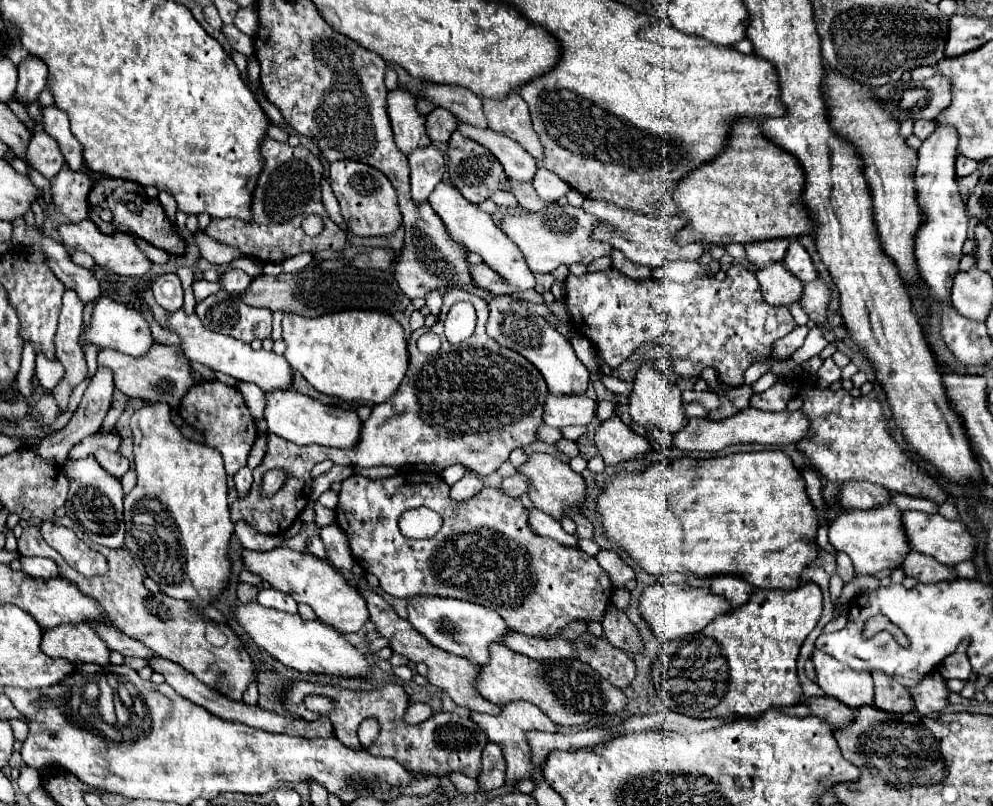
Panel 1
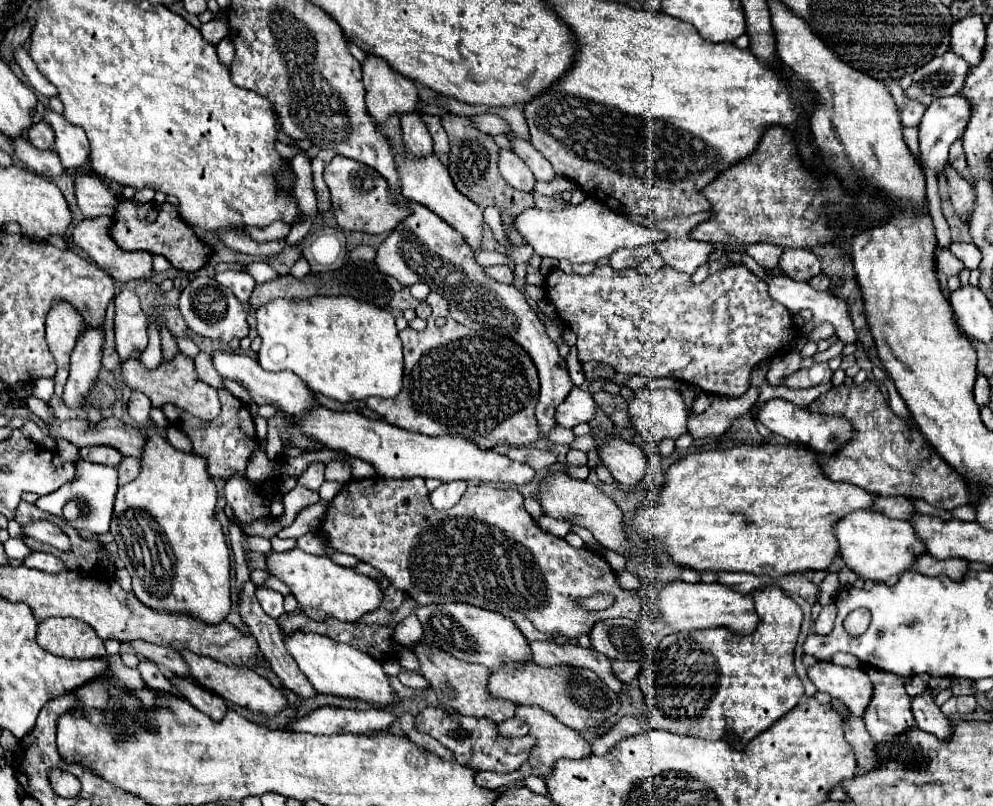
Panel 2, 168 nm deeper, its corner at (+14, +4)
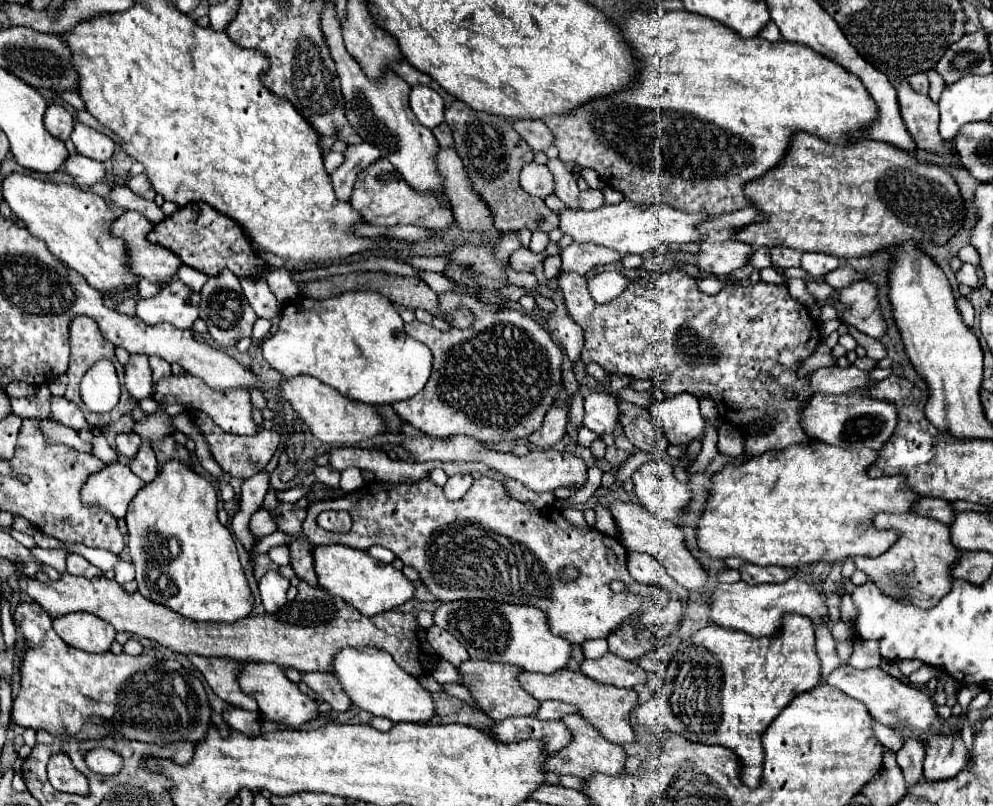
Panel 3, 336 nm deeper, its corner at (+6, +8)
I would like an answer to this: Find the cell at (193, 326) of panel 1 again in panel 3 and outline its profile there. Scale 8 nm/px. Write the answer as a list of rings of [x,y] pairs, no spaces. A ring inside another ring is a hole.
[[[296,375],[296,377],[288,377],[288,379],[278,381],[278,393],[282,399],[286,399],[294,407],[298,419],[302,423],[306,423],[310,433],[316,439],[320,439],[322,443],[354,445],[358,441],[366,441],[372,435],[384,431],[384,421],[380,419],[378,411],[372,405],[344,397],[338,391],[334,391],[332,387],[314,379],[312,375]]]

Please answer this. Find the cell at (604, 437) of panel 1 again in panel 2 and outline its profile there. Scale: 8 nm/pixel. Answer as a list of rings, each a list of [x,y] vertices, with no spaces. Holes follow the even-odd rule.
[[[592,431],[596,439],[596,449],[598,455],[602,457],[604,465],[612,473],[612,477],[628,487],[638,485],[646,473],[646,455],[642,449],[634,443],[626,443],[622,439],[608,439],[608,437],[598,437],[596,431]]]

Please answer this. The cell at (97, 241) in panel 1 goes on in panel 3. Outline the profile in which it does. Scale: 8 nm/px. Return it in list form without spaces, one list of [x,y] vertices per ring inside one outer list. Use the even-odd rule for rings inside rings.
[[[124,211],[120,217],[114,219],[114,223],[110,225],[110,235],[116,239],[122,239],[126,245],[126,267],[130,273],[134,273],[136,277],[144,277],[152,283],[164,283],[166,279],[174,277],[178,265],[182,263],[172,251],[168,251],[162,245],[154,245],[150,241],[146,241],[148,231],[154,227],[154,223],[146,221],[146,217],[142,217],[136,211]]]

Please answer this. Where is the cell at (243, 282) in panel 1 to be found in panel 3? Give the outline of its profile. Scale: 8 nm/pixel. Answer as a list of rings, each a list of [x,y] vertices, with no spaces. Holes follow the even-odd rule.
[[[240,277],[240,283],[250,307],[260,319],[272,319],[280,313],[282,305],[276,301],[274,293],[262,277]]]

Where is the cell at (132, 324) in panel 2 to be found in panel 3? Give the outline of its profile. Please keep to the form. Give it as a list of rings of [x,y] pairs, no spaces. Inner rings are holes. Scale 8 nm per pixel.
[[[172,279],[156,297],[138,299],[136,315],[146,325],[170,323],[178,329],[192,329],[198,317],[198,293],[178,279]]]

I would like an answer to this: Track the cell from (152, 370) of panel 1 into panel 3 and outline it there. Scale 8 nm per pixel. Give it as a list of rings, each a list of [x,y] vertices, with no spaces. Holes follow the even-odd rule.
[[[184,373],[180,377],[174,377],[174,375],[162,377],[162,381],[158,381],[158,385],[156,385],[156,391],[158,391],[158,405],[162,405],[162,407],[176,405],[176,403],[188,405],[188,407],[208,413],[214,419],[214,423],[218,423],[228,433],[234,433],[234,435],[256,433],[256,423],[250,413],[250,393],[246,389],[216,391],[216,389],[210,389],[210,385],[206,385],[202,379],[198,379],[190,373]]]

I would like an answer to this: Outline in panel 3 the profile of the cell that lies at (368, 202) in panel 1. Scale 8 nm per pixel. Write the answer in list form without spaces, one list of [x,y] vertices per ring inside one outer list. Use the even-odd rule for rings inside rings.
[[[378,159],[362,169],[362,173],[358,173],[356,187],[364,189],[366,195],[352,195],[350,203],[370,225],[418,225],[424,229],[446,229],[454,221],[450,209],[442,209],[440,201],[432,195],[426,197],[412,191],[394,165],[390,165],[386,159]]]

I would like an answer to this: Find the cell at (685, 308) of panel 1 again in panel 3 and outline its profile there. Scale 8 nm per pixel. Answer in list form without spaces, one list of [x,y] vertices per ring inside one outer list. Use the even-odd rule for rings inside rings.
[[[608,263],[594,267],[586,277],[570,271],[562,273],[558,285],[564,293],[568,313],[584,329],[586,337],[586,345],[582,351],[584,365],[598,363],[608,373],[628,375],[634,379],[650,379],[654,387],[658,387],[666,395],[692,393],[696,397],[712,397],[718,415],[724,421],[734,423],[736,427],[744,427],[760,419],[770,421],[768,433],[744,437],[748,455],[760,455],[764,451],[780,451],[792,443],[810,441],[798,423],[798,409],[802,409],[810,397],[808,377],[798,379],[796,369],[818,347],[820,333],[816,323],[810,319],[808,309],[790,297],[786,285],[762,281],[762,293],[758,295],[756,291],[760,289],[756,289],[754,285],[742,287],[736,281],[728,281],[716,295],[708,295],[700,291],[698,279],[690,277],[682,269],[672,269],[668,273],[656,275],[646,269],[638,271],[626,269],[622,263]],[[602,271],[620,271],[628,279],[644,277],[650,281],[650,285],[646,289],[628,285],[622,291],[622,295],[600,305],[590,297],[586,289],[586,279]]]

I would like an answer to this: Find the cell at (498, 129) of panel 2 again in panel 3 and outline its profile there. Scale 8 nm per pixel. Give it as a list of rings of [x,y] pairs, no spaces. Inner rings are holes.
[[[512,119],[510,125],[514,125],[514,131],[530,145],[534,151],[544,151],[548,145],[552,145],[552,133],[540,119]]]

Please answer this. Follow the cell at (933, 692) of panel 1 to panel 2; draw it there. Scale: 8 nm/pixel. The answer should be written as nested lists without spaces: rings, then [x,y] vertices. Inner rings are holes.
[[[930,691],[912,699],[912,713],[918,729],[932,733],[938,739],[948,739],[952,735],[952,723],[948,717],[944,717],[940,707],[934,703]]]

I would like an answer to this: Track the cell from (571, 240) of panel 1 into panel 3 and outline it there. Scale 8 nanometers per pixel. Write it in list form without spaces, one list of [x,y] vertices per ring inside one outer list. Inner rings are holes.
[[[622,201],[618,205],[602,205],[594,211],[584,209],[564,209],[558,213],[560,225],[558,229],[562,235],[570,235],[576,243],[594,243],[602,247],[610,247],[618,251],[620,255],[628,253],[648,253],[661,246],[682,245],[700,241],[700,235],[694,231],[694,227],[708,219],[708,215],[688,215],[676,209],[670,209],[668,205],[654,205],[654,207],[640,207],[630,201]]]

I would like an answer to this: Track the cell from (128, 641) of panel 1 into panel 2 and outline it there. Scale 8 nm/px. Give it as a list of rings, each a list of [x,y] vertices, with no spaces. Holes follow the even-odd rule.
[[[132,641],[130,643],[132,649],[136,653],[142,653],[148,661],[156,663],[156,665],[164,665],[170,671],[174,671],[178,677],[188,677],[190,669],[186,665],[186,661],[182,659],[182,655],[170,647],[160,647],[160,645],[152,645],[146,641]]]

